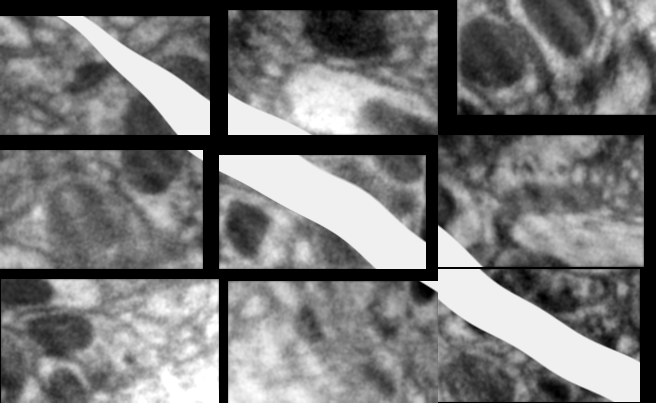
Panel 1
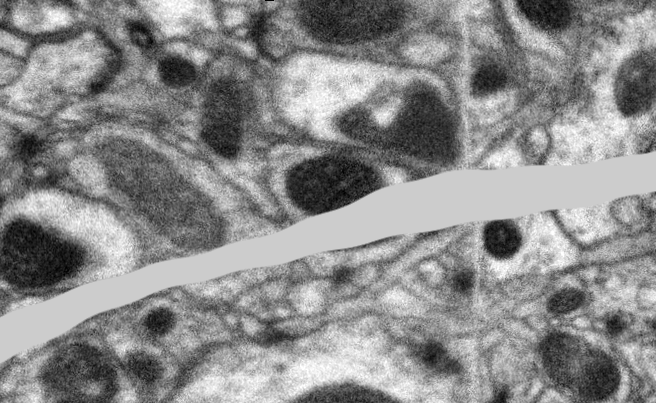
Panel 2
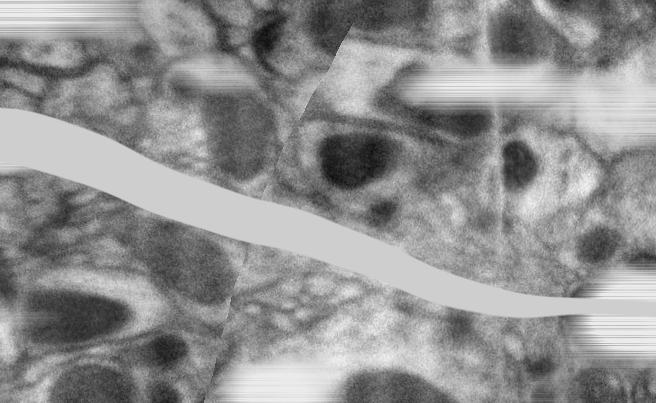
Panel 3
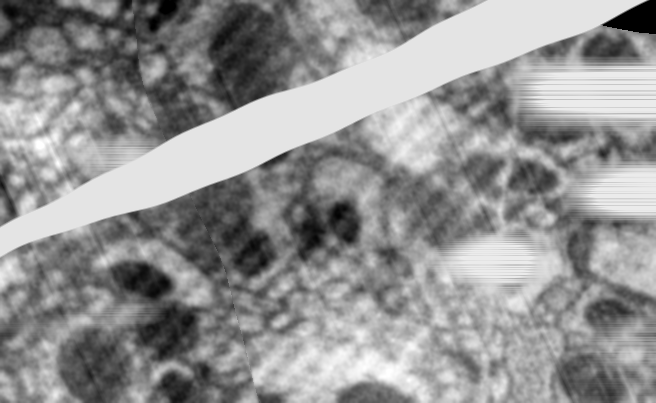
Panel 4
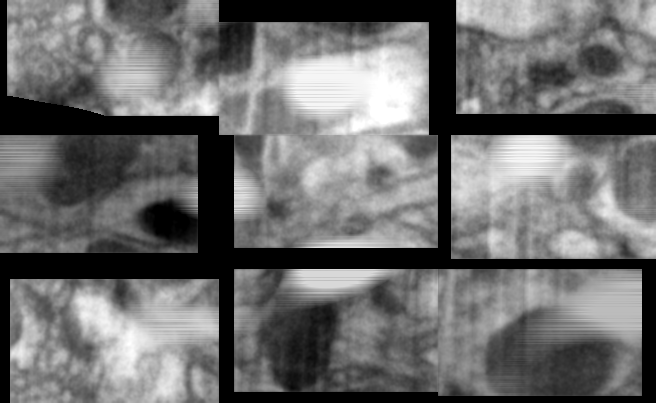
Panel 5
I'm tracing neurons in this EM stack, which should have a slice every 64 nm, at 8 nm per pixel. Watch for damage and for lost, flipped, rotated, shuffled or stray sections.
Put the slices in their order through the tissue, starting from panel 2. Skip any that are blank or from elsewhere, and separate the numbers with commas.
2, 3, 5, 1, 4

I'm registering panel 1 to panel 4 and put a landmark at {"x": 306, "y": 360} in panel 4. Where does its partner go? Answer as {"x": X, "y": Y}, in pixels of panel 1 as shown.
{"x": 206, "y": 397}

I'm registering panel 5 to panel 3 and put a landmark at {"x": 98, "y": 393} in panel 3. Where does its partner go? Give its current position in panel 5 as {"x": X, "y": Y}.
{"x": 648, "y": 169}

